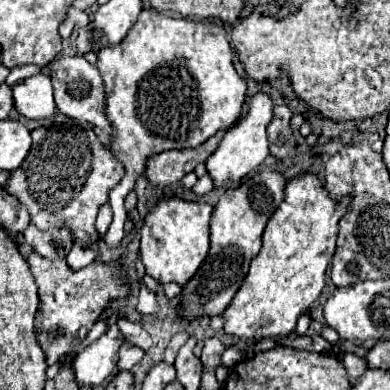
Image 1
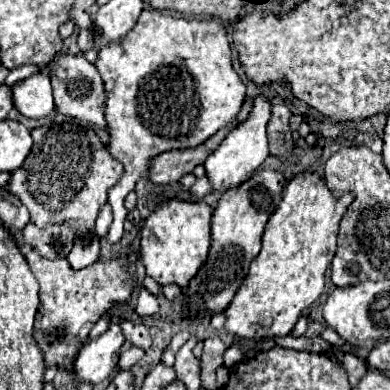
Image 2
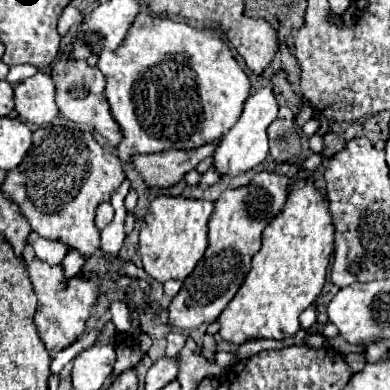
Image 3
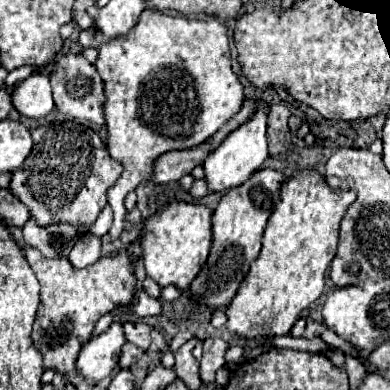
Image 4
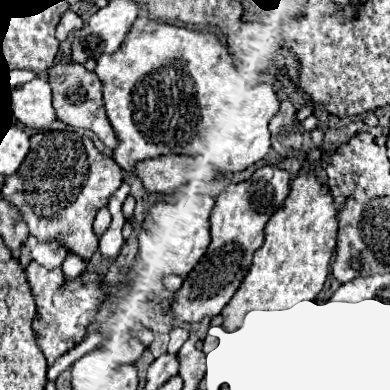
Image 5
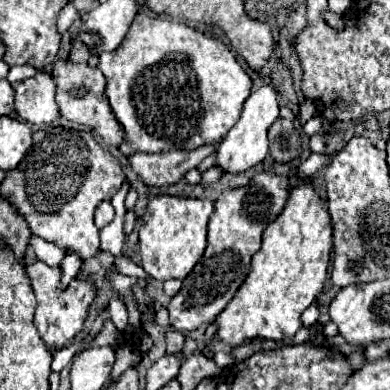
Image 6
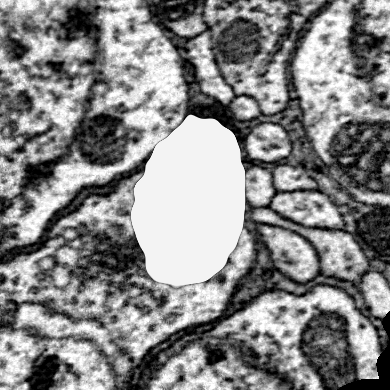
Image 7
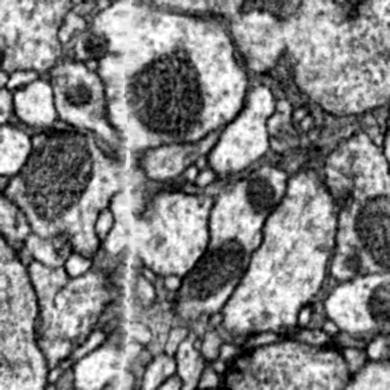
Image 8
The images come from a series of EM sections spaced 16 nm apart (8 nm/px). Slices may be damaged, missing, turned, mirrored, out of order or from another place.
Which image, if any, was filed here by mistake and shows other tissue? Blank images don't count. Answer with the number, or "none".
7

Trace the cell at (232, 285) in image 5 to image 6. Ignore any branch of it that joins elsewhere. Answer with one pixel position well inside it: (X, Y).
(236, 230)

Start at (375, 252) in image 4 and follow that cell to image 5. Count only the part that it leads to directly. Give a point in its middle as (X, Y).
(382, 230)

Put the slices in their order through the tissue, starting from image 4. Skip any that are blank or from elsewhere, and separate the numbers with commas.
4, 2, 1, 8, 5, 3, 6

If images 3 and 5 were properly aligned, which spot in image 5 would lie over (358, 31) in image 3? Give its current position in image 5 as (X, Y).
(360, 26)

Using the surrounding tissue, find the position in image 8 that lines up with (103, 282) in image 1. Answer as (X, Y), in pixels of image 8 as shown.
(103, 288)

